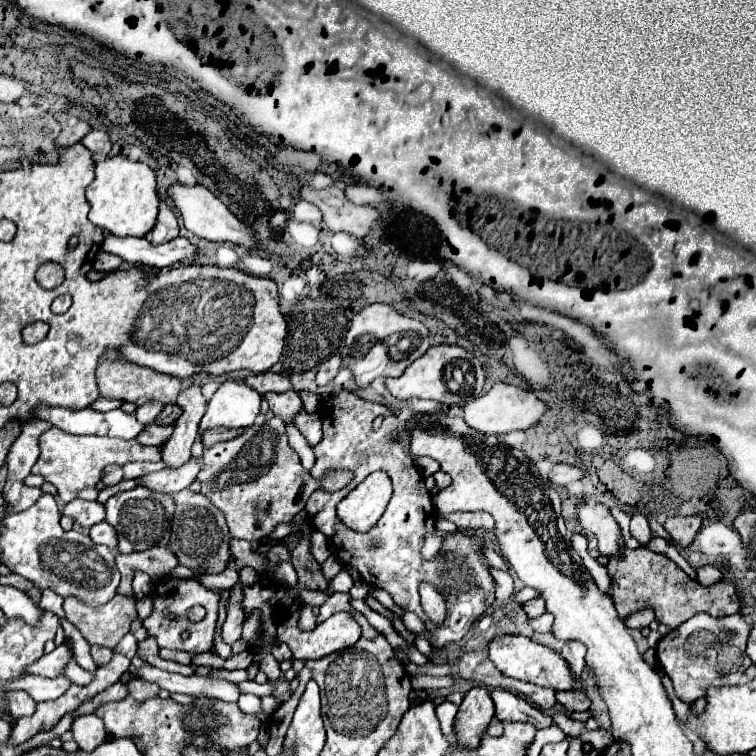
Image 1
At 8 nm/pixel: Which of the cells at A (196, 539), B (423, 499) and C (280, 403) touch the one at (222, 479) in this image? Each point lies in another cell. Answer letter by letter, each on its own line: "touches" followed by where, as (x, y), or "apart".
A: touches (220, 511)
B: touches (327, 473)
C: touches (280, 417)

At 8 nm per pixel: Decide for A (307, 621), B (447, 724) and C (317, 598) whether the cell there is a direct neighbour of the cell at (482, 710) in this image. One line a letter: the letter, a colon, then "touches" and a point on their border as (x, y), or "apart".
A: apart
B: touches (455, 722)
C: apart

